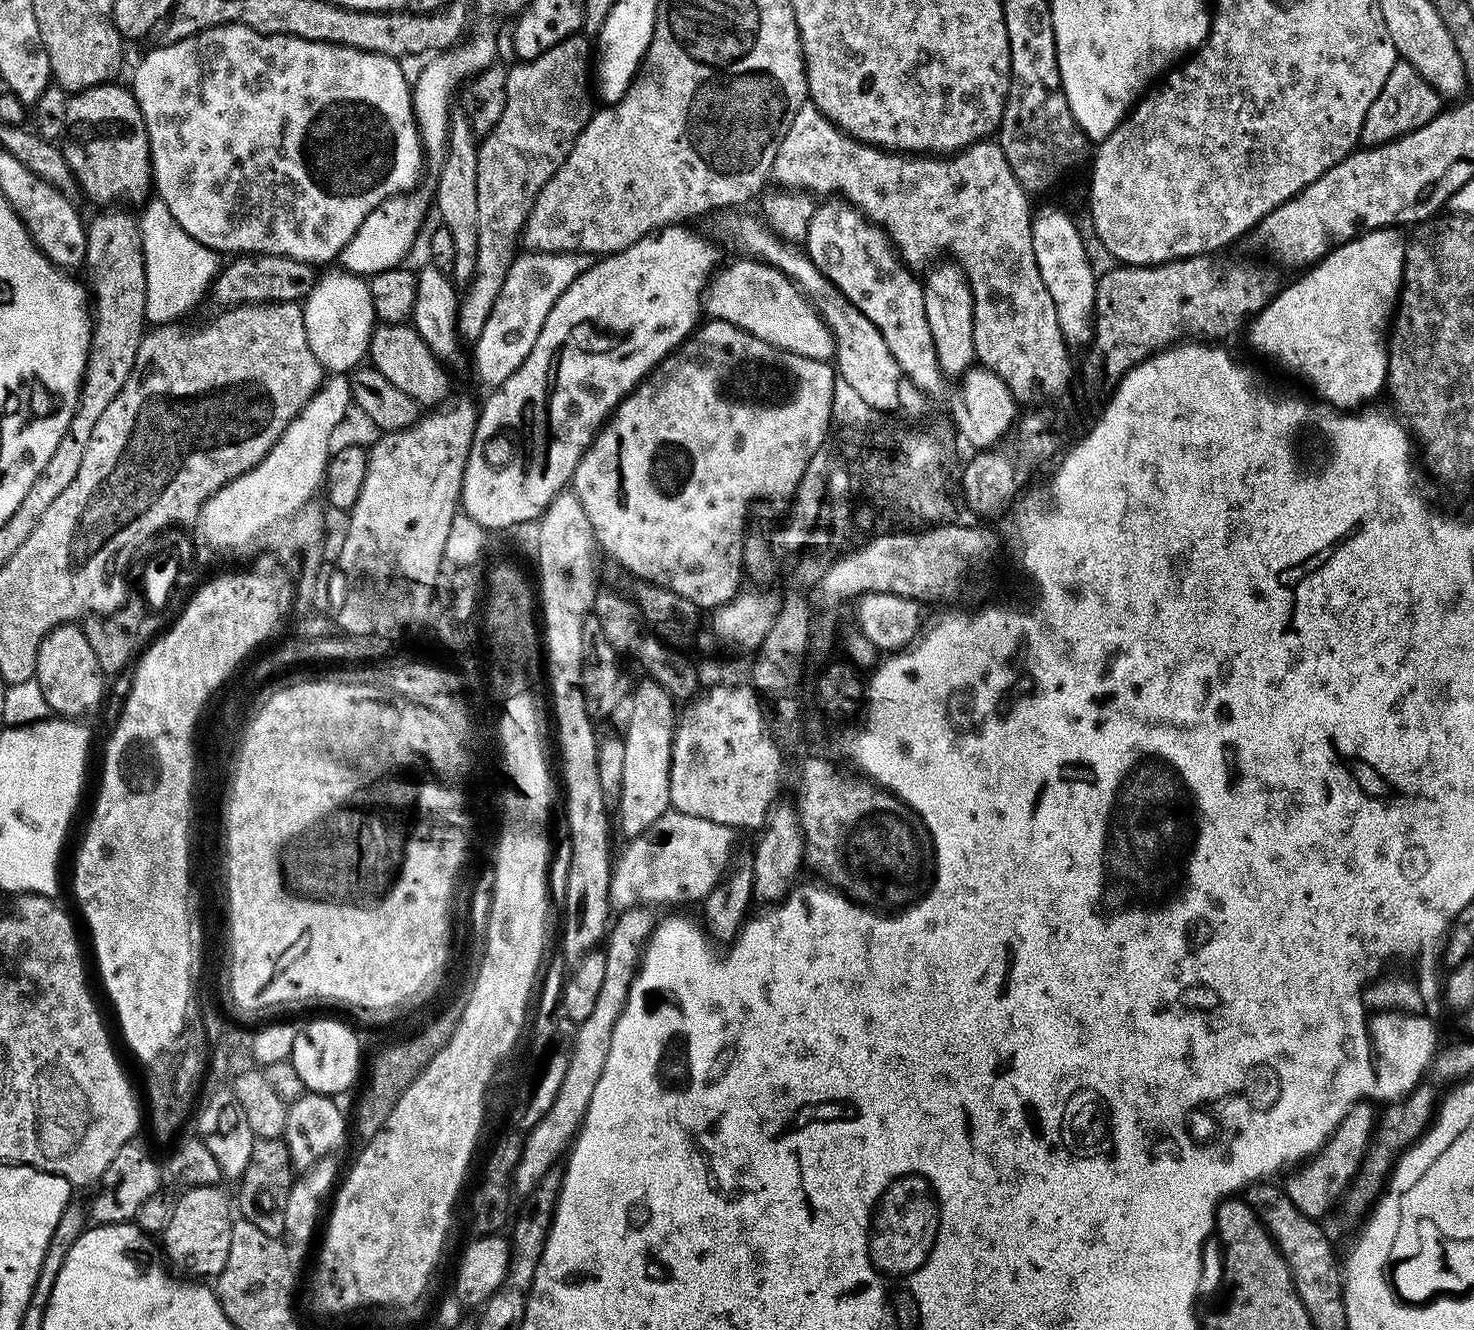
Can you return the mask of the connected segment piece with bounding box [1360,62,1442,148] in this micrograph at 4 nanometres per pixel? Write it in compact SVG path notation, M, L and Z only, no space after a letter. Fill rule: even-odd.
M1398 62L1394 70L1390 70L1386 86L1378 90L1378 98L1374 98L1370 110L1366 110L1366 122L1362 122L1360 131L1360 144L1366 148L1376 148L1379 144L1397 140L1399 136L1426 126L1426 122L1433 120L1441 110L1442 97L1428 84L1426 78L1414 66Z

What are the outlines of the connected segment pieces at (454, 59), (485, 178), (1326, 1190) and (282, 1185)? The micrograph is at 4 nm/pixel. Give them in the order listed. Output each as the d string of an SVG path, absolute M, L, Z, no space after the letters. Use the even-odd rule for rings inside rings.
M484 32L472 40L467 39L444 53L437 53L417 76L412 84L412 109L415 110L416 126L419 130L421 149L425 163L438 172L444 165L447 152L448 128L452 106L450 98L466 81L476 76L482 69L491 67L497 60L498 46L492 35Z
M577 34L567 36L550 50L538 54L538 58L521 60L508 68L506 110L502 110L498 126L494 126L494 130L490 130L490 134L478 144L478 262L476 274L465 291L468 293L460 296L458 330L461 341L475 342L482 334L482 326L486 326L486 318L490 318L490 310L494 310L494 302L498 302L502 286L510 274L510 266L516 260L522 244L524 224L528 221L542 186L546 186L546 182L558 174L562 162L570 158L570 150L574 150L578 134L582 134L590 122L594 111L594 92L590 87L590 69L593 64L593 41L583 34Z
M1358 1102L1346 1116L1342 1118L1340 1124L1334 1130L1334 1134L1326 1141L1314 1155L1309 1156L1295 1169L1296 1172L1288 1181L1283 1181L1282 1187L1302 1210L1312 1220L1323 1221L1324 1215L1332 1207L1341 1203L1342 1197L1347 1193L1353 1177L1360 1171L1360 1164L1364 1160L1364 1153L1374 1134L1374 1112L1372 1116L1373 1105L1368 1102Z
M257 1139L250 1150L250 1162L246 1166L243 1176L238 1181L240 1187L240 1204L238 1200L238 1212L243 1219L254 1222L258 1230L263 1230L266 1234L277 1238L283 1237L284 1227L286 1226L286 1198L290 1198L292 1181L294 1179L294 1169L290 1150L283 1139L262 1140Z

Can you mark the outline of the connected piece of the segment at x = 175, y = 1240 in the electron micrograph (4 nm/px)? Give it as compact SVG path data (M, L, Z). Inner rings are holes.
M220 1186L190 1188L181 1191L180 1197L175 1197L174 1214L170 1214L170 1224L162 1233L164 1252L168 1255L167 1263L173 1269L181 1268L176 1270L189 1277L215 1278L219 1276L222 1266L226 1266L234 1223L234 1204L233 1201L232 1204L228 1201L228 1196L222 1189Z

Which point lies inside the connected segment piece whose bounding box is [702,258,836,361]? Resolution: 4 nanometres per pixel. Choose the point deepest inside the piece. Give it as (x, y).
(756, 297)

